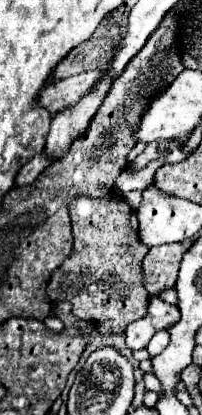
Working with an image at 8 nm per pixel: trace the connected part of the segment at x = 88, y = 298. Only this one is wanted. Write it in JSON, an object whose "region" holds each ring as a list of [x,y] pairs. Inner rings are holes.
{"region":[[[118,194],[72,198],[68,212],[72,218],[74,250],[64,260],[64,266],[52,272],[46,292],[52,302],[68,300],[74,306],[72,312],[80,320],[92,320],[100,332],[124,332],[148,308],[148,296],[140,284],[140,262],[148,246],[140,242],[136,214]]]}

